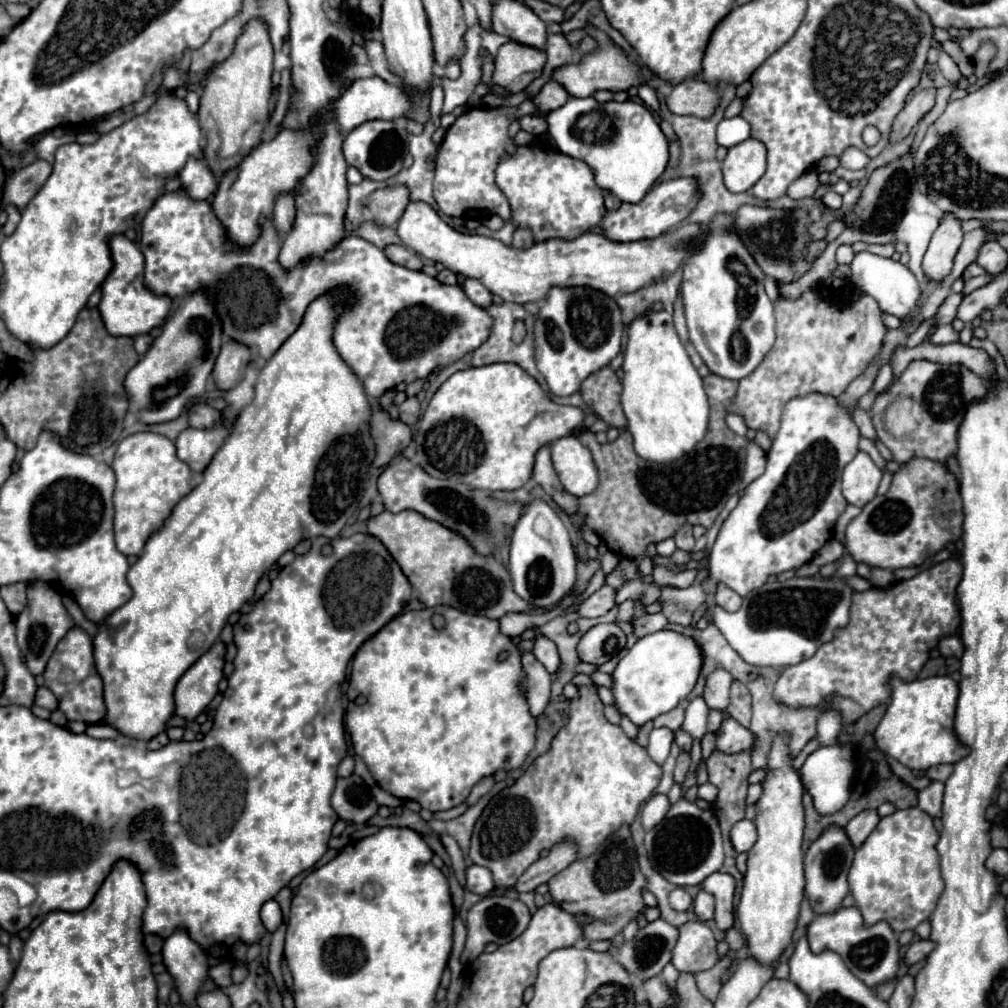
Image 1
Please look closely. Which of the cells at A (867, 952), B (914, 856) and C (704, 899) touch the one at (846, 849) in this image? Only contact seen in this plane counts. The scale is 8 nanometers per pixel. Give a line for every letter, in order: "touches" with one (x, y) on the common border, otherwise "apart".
A: touches (829, 913)
B: touches (849, 871)
C: apart

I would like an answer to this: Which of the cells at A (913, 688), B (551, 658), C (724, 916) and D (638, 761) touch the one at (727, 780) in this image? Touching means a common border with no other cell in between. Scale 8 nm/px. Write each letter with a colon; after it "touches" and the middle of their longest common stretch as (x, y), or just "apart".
A: apart
B: apart
C: touches (729, 874)
D: apart

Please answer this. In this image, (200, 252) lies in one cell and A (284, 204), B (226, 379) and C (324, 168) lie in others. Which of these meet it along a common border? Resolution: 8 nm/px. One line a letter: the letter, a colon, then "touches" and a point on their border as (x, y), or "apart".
A: touches (276, 228)
B: touches (241, 342)
C: touches (306, 258)

